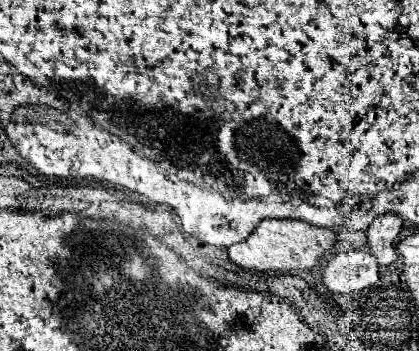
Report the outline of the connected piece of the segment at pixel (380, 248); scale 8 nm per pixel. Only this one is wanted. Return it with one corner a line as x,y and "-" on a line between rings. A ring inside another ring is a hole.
384,214
374,218
374,222
366,228
366,238
372,254
376,256
378,264
388,266
396,262
396,252
394,252
394,242
400,234
402,228
402,218
396,214

